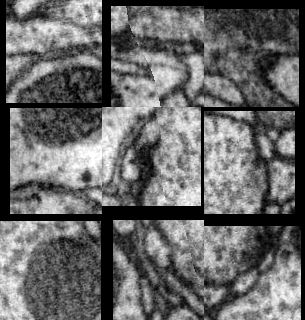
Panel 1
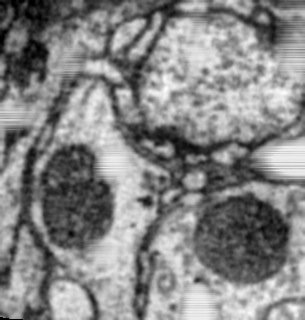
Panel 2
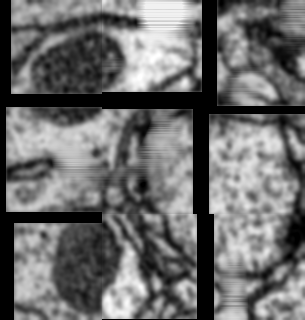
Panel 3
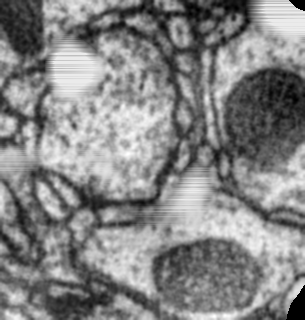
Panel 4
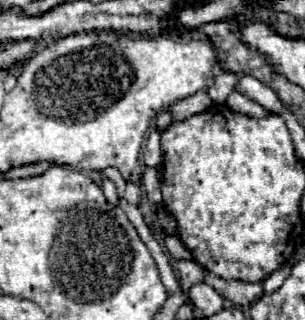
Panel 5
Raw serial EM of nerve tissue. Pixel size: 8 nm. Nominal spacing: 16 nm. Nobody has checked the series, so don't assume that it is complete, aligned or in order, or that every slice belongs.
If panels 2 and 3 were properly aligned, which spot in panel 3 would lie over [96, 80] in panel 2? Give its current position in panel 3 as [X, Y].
[188, 54]

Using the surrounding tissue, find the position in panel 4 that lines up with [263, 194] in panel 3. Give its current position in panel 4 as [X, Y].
[80, 106]

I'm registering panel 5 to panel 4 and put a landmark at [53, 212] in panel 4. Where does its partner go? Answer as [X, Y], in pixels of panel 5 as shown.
[250, 82]

